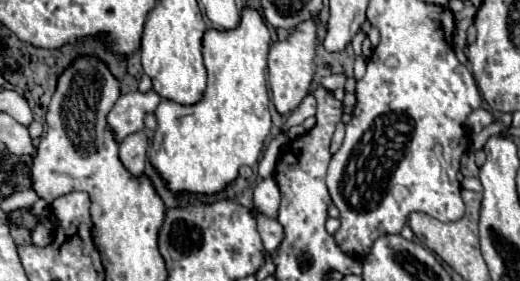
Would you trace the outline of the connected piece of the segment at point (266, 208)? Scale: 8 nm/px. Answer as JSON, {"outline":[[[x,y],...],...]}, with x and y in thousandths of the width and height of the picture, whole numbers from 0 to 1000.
{"outline":[[[525,630],[498,644],[490,665],[490,708],[487,708],[487,772],[494,772],[494,751],[502,765],[517,765],[521,779],[533,772],[533,737],[540,722],[540,680],[533,680],[533,651],[525,651]]]}

